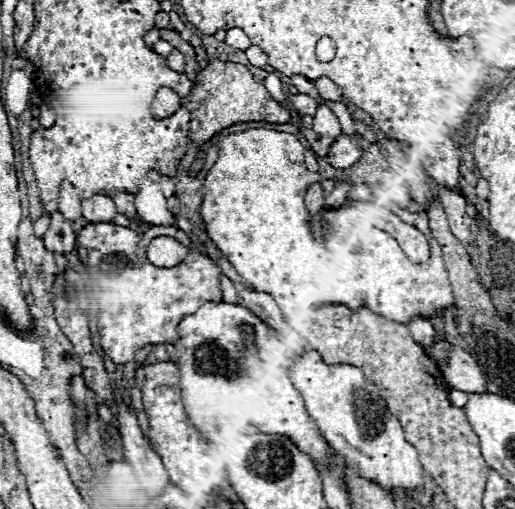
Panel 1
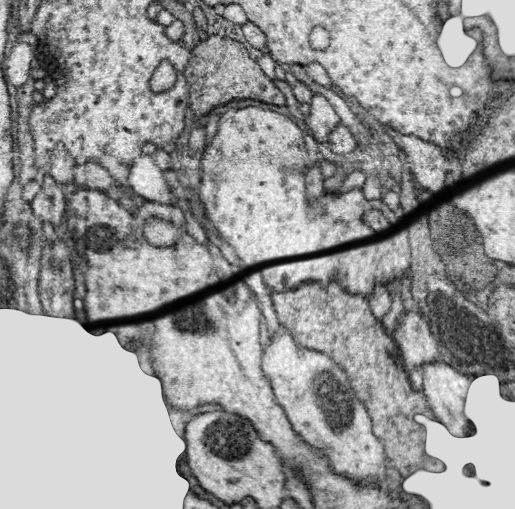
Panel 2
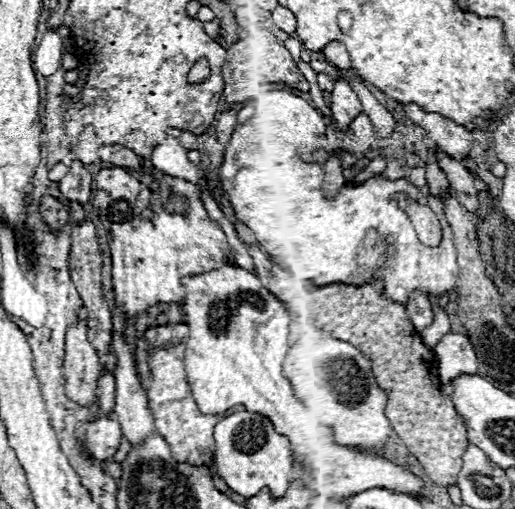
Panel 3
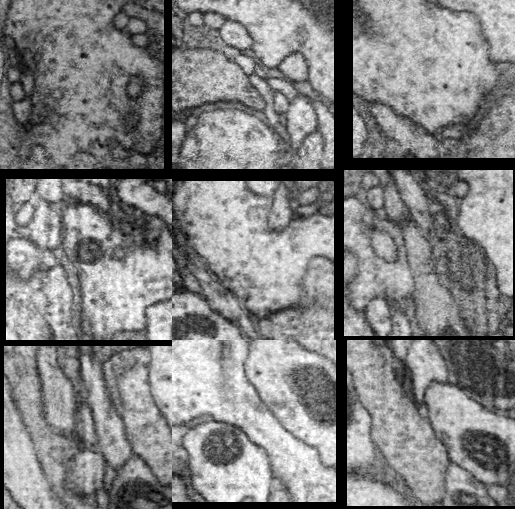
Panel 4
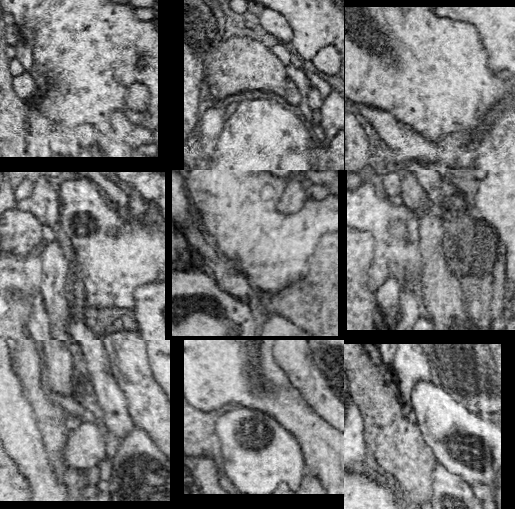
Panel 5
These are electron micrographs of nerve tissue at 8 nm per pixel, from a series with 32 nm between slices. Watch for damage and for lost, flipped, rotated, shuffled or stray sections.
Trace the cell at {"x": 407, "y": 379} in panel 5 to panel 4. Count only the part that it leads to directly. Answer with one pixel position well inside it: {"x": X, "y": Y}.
{"x": 426, "y": 365}

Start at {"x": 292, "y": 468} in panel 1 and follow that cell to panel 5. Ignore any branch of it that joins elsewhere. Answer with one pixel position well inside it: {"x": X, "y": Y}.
{"x": 259, "y": 453}

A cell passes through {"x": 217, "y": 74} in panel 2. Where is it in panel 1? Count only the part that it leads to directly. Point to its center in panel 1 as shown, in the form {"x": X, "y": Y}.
{"x": 226, "y": 95}

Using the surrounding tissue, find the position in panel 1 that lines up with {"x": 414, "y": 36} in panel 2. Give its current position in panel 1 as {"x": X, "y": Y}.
{"x": 411, "y": 42}

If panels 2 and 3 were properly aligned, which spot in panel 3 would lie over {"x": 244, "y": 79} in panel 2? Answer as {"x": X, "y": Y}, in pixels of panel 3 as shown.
{"x": 271, "y": 64}

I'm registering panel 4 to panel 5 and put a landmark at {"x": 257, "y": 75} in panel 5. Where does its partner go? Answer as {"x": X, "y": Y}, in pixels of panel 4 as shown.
{"x": 218, "y": 86}

